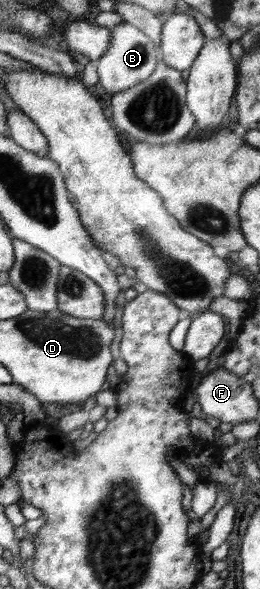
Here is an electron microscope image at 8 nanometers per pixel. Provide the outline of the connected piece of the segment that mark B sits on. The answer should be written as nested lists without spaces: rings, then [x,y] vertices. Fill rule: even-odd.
[[[126,21],[111,30],[112,42],[107,53],[104,53],[100,59],[97,59],[97,72],[102,88],[104,87],[108,93],[114,94],[118,93],[118,91],[132,89],[138,83],[146,81],[154,73],[158,65],[159,52],[144,33],[141,33],[137,27]]]

